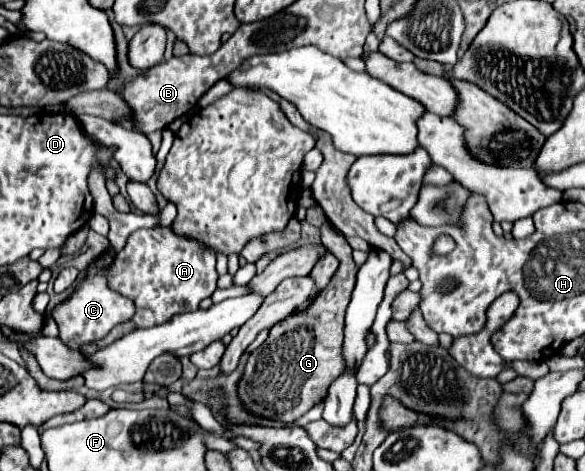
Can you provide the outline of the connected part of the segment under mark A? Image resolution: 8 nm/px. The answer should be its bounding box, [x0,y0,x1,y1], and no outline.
[110,227,218,329]

